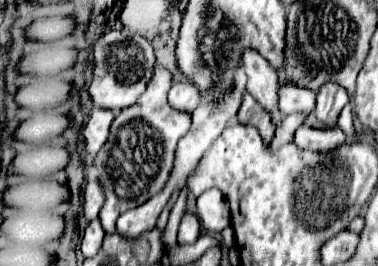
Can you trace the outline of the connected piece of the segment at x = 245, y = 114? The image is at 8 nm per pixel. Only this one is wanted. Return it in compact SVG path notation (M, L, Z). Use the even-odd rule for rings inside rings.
M247 93L243 97L239 114L237 114L241 124L251 124L255 128L259 128L261 136L265 142L271 142L273 134L275 134L275 122L271 122L271 114L267 114L267 110L263 110L255 98Z

